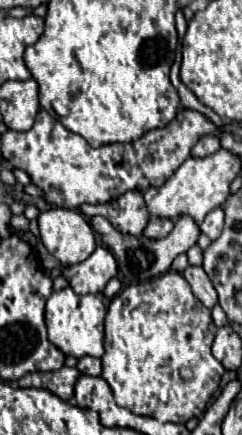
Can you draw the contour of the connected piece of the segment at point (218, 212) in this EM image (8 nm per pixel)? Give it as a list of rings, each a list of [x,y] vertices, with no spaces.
[[[222,207],[212,209],[206,215],[206,219],[202,221],[202,225],[200,225],[202,233],[206,233],[210,239],[216,239],[222,233],[222,227],[224,227],[224,211],[222,211]]]

